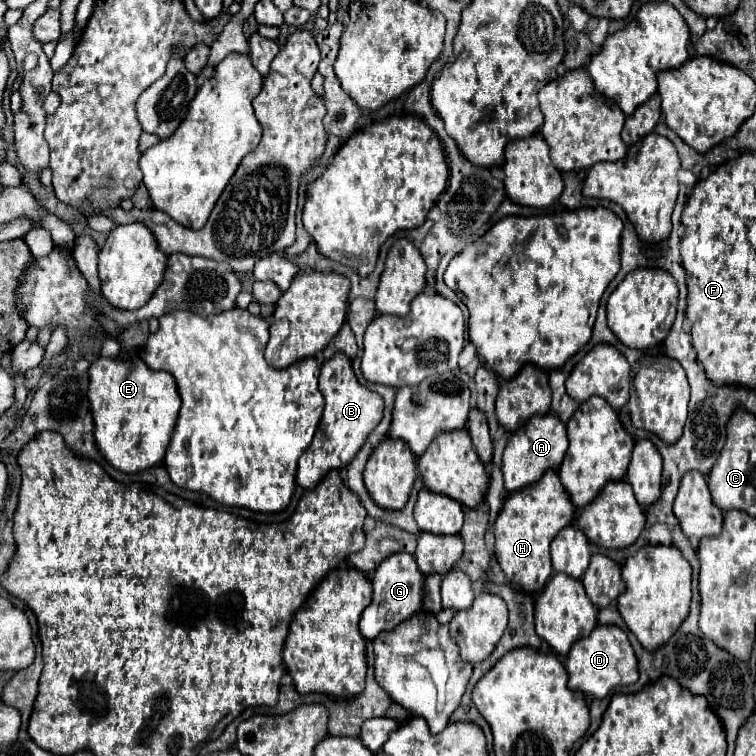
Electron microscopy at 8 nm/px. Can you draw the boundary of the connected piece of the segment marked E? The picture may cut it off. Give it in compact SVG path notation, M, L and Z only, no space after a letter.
M97 357L89 367L87 395L95 421L95 445L115 469L137 473L163 461L181 407L171 373L153 371L139 357L131 361Z

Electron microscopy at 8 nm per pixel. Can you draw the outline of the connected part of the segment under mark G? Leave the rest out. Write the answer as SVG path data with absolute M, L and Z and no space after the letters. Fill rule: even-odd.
M399 553L387 557L373 573L371 583L373 583L373 599L371 605L363 611L359 621L359 631L365 639L373 639L381 631L391 631L391 627L397 627L403 619L409 619L411 615L423 609L425 575L419 571L413 555Z

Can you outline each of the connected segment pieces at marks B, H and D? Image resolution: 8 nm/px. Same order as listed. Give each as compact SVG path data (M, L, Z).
M341 353L321 367L319 391L325 399L323 419L311 445L303 451L297 467L297 483L305 489L313 489L327 475L327 471L345 467L359 453L359 447L383 417L383 399L357 381L349 359Z
M547 471L537 483L527 485L511 493L495 521L495 557L509 579L511 585L523 589L525 593L543 591L547 579L551 577L551 557L549 543L553 537L573 521L573 503L563 489L555 471Z
M597 625L587 637L579 639L571 647L565 667L569 671L569 687L583 691L595 699L603 699L617 685L633 685L639 679L633 647L625 631L615 625Z

